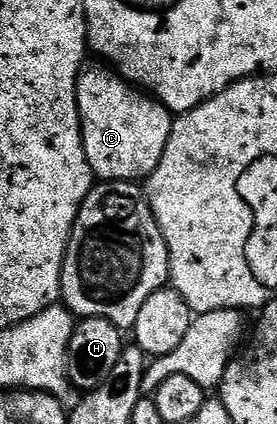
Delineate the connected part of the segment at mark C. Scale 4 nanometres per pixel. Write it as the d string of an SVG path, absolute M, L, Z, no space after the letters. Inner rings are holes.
M102 63L97 64L87 64L83 68L82 74L78 77L78 90L76 91L82 124L82 142L84 151L88 155L88 163L99 182L141 182L157 171L160 159L164 155L164 147L168 147L168 139L174 136L175 118L161 101L119 77L113 68Z

